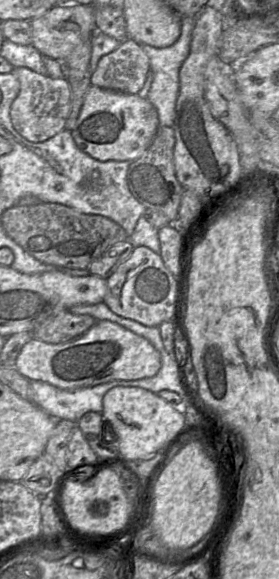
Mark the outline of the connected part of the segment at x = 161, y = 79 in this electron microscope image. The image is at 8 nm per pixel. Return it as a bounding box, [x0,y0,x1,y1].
[142,17,196,127]

